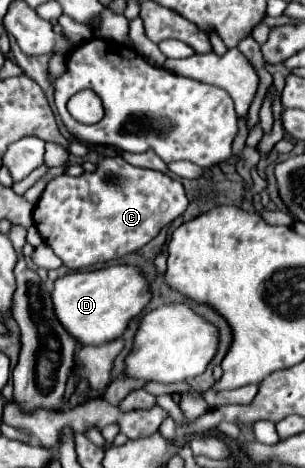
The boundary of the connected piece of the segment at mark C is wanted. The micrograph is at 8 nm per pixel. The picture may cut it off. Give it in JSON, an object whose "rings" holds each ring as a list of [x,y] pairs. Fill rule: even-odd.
{"rings":[[[106,157],[94,173],[52,179],[34,205],[32,219],[46,245],[68,269],[84,269],[138,251],[162,227],[180,217],[186,207],[188,199],[178,179],[160,171],[132,167],[122,157]]]}

